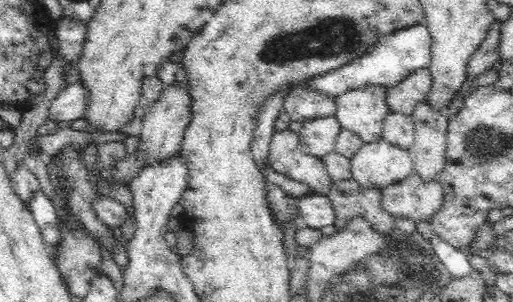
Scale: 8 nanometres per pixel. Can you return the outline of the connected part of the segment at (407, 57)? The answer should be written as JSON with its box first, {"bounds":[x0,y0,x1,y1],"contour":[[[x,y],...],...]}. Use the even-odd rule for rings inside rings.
{"bounds":[304,23,432,98],"contour":[[[422,23],[395,33],[382,36],[378,43],[374,44],[369,51],[339,69],[328,71],[326,75],[314,76],[305,79],[304,87],[313,87],[317,91],[323,91],[326,95],[336,98],[341,94],[362,89],[366,86],[383,86],[392,88],[398,86],[401,81],[418,69],[428,68],[432,57],[432,37],[427,26]]]}

